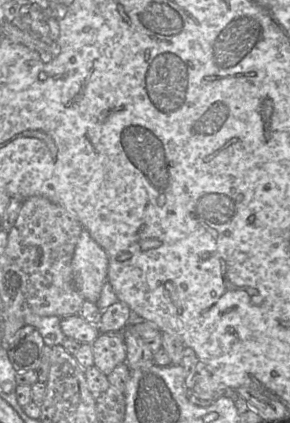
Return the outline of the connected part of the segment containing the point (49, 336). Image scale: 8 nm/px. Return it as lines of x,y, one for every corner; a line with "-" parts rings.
28,315
25,317
25,323
37,329
48,347
63,346
71,355
76,354
81,344
76,340
67,339
60,328
60,317
57,316
39,316

